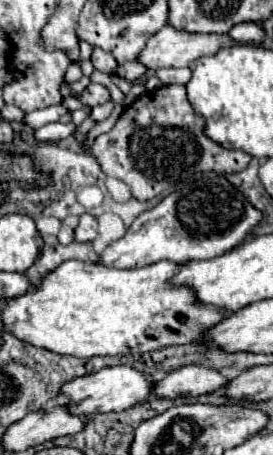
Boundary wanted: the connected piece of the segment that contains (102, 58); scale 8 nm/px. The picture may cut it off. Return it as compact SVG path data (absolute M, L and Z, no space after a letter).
M93 48L91 62L93 62L93 66L95 66L97 70L101 70L101 72L107 72L107 74L111 74L111 72L117 68L117 62L115 62L115 58L113 58L109 52L101 50L101 48Z

